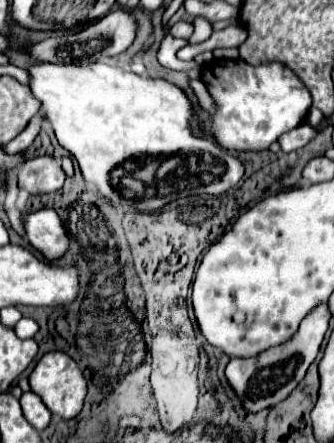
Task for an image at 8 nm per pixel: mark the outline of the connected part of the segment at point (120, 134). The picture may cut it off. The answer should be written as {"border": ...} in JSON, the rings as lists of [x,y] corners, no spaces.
{"border":[[[35,61],[25,71],[29,73],[29,89],[41,103],[41,115],[49,121],[59,145],[69,151],[73,159],[77,159],[83,179],[95,185],[97,191],[111,203],[115,203],[115,189],[111,189],[107,173],[111,173],[111,169],[115,169],[119,161],[135,157],[135,153],[179,153],[179,149],[199,149],[199,153],[215,153],[215,157],[219,157],[221,153],[215,141],[209,141],[207,137],[199,137],[195,133],[191,101],[179,87],[169,81],[139,77],[131,71],[123,71],[121,67],[105,65],[99,61],[87,65]]]}

